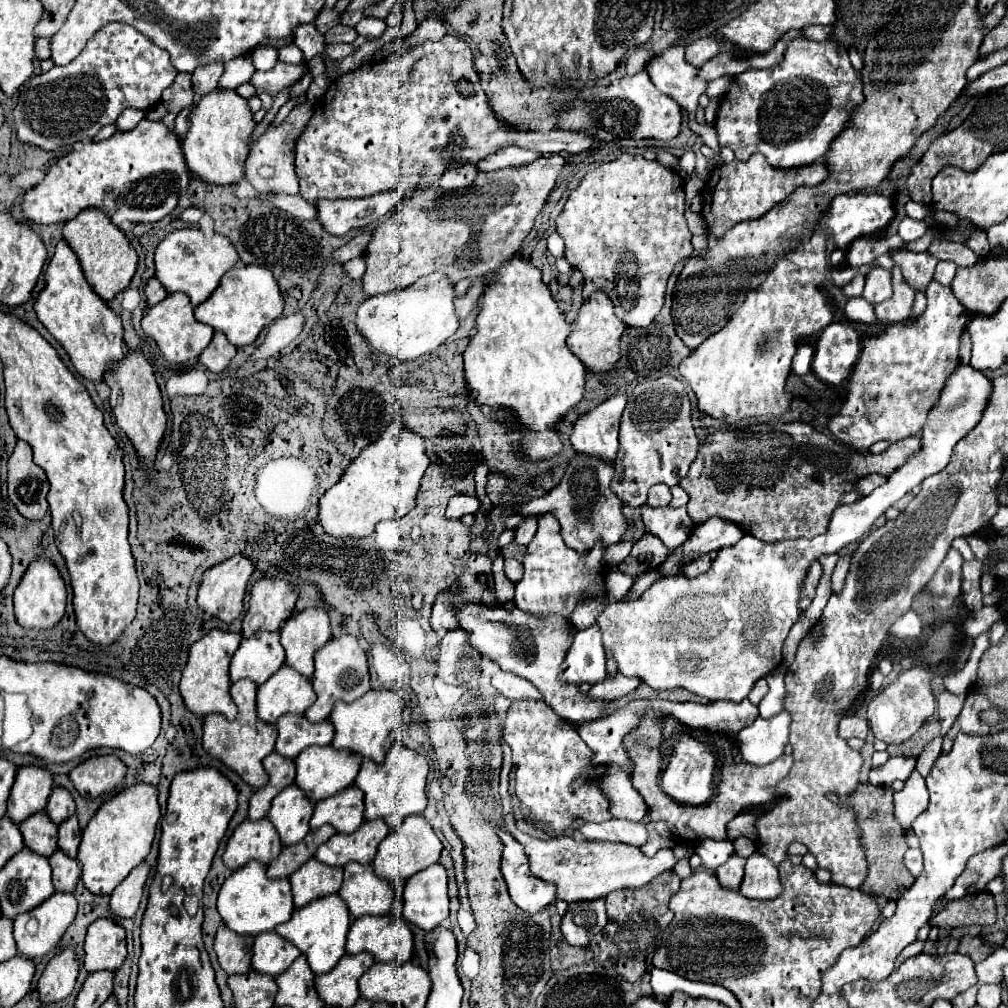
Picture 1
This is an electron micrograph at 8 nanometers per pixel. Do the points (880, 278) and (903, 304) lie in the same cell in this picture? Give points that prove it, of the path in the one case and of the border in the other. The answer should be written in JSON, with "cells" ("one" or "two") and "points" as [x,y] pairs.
{"cells":"two","points":[[874,306],[877,303],[882,303],[883,301],[886,301],[887,299],[890,299],[893,296],[892,270]]}

